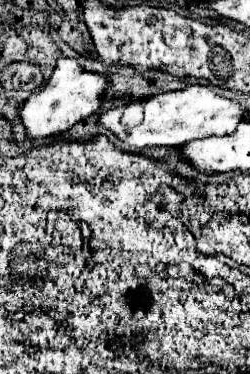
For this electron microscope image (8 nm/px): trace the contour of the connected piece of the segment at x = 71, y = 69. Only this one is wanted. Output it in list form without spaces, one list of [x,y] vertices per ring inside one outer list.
[[[59,58],[57,66],[51,74],[51,78],[45,82],[45,86],[39,92],[33,92],[21,106],[19,106],[19,118],[25,128],[25,134],[35,138],[47,138],[47,136],[59,136],[61,132],[71,130],[75,124],[85,120],[87,116],[95,114],[101,106],[105,88],[109,84],[107,76],[85,72],[75,58]]]

